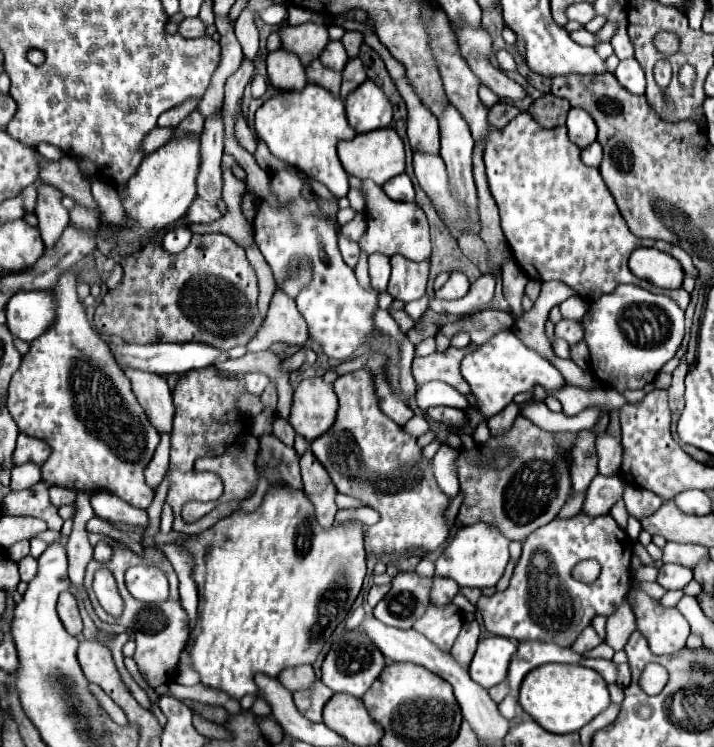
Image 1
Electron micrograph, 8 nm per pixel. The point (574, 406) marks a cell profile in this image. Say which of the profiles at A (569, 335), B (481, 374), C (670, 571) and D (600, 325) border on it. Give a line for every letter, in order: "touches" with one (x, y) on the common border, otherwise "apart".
A: apart
B: touches (555, 388)
C: apart
D: touches (610, 389)

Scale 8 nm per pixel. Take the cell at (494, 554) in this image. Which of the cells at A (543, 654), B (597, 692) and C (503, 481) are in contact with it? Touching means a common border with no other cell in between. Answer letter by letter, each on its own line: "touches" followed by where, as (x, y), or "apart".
A: apart
B: apart
C: touches (490, 524)

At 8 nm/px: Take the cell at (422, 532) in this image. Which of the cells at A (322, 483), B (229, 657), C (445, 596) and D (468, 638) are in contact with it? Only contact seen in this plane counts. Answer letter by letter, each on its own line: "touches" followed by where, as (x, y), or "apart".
A: touches (324, 468)
B: touches (364, 540)
C: apart
D: apart

